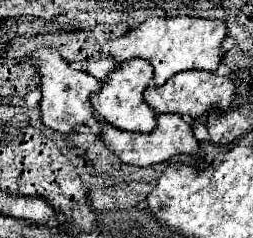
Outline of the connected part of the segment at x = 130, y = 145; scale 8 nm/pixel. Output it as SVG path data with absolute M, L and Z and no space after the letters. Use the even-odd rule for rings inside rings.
M161 113L157 115L157 127L151 133L131 133L131 131L119 131L119 129L111 129L111 125L101 123L103 129L103 141L105 145L123 161L129 165L139 165L139 167L147 167L153 163L161 163L167 161L173 155L203 155L195 135L193 135L193 127L183 121L179 115L173 113Z

